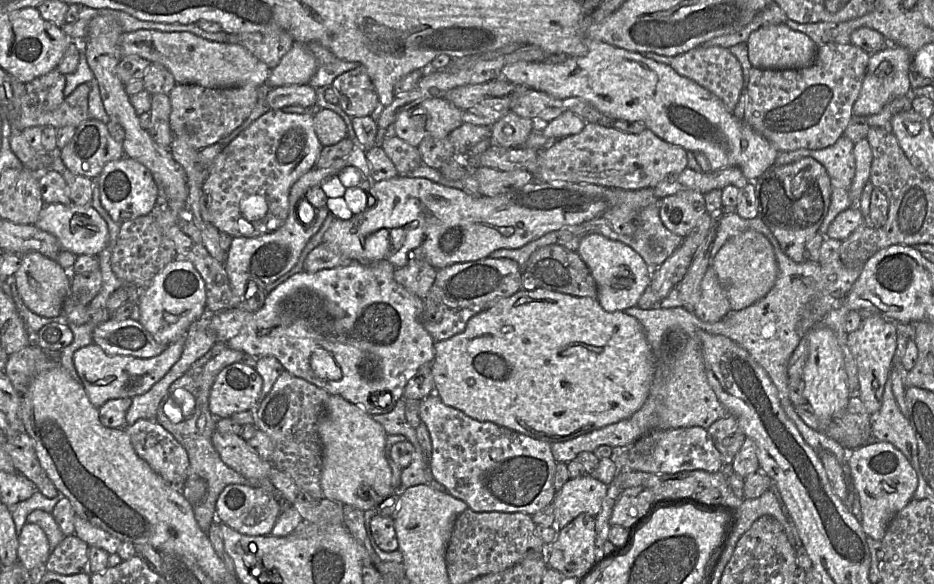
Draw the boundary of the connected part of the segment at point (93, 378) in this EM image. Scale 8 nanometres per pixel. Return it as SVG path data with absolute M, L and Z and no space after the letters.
M185 336L169 344L159 355L152 358L137 358L126 355L110 355L95 343L76 350L73 363L91 403L100 408L105 402L117 398L133 398L149 391L180 359L185 345Z

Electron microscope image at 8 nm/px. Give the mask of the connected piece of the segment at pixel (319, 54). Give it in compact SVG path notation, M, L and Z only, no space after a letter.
M312 42L307 45L317 62L317 70L308 84L315 89L318 87L331 86L335 78L339 75L354 70L359 66L356 62L347 62L338 59L319 43Z

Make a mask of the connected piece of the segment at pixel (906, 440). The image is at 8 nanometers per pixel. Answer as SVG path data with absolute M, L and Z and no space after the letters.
M890 376L885 385L882 406L876 414L871 416L871 431L872 437L875 440L885 441L892 444L904 454L909 462L912 460L911 449L913 450L914 455L918 455L918 443L915 432L910 424L909 419L899 409L892 391L892 381Z

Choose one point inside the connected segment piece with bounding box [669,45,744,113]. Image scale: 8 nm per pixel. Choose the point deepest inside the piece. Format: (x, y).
(716, 69)

